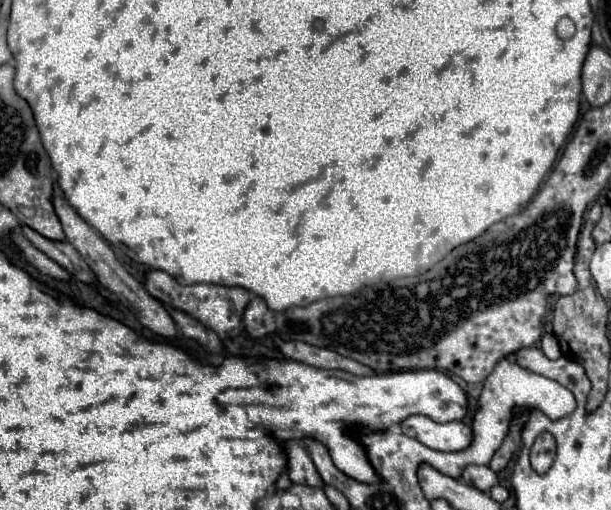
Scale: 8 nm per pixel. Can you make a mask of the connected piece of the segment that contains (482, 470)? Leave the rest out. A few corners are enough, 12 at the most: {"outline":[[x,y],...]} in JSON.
{"outline":[[469,465],[463,481],[489,491],[497,475],[489,467]]}

